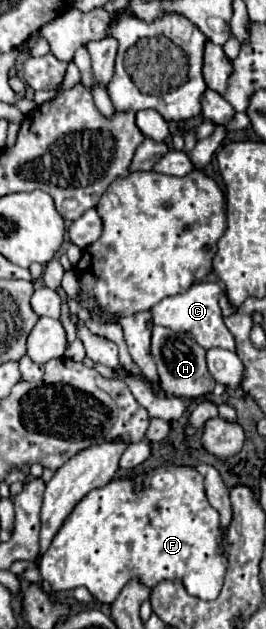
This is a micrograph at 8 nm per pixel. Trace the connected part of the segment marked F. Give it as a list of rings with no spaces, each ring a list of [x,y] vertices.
[[[166,462],[166,464],[160,464],[158,468],[154,468],[154,470],[150,470],[146,474],[146,478],[142,480],[142,488],[136,488],[134,478],[118,478],[118,480],[112,480],[106,486],[102,486],[102,488],[92,490],[90,494],[86,494],[86,498],[82,498],[82,502],[78,502],[78,506],[74,506],[74,510],[66,516],[66,522],[60,526],[60,530],[54,536],[50,548],[40,556],[38,570],[40,570],[42,578],[46,582],[50,582],[52,590],[62,592],[62,590],[70,590],[70,588],[76,588],[76,586],[86,586],[90,590],[90,594],[98,602],[106,602],[106,604],[112,604],[118,598],[118,594],[122,592],[122,588],[130,580],[134,580],[134,578],[140,580],[140,584],[144,584],[148,588],[154,588],[154,586],[158,586],[158,582],[166,582],[166,580],[182,582],[182,586],[188,590],[190,596],[196,596],[196,598],[202,598],[202,600],[214,600],[220,594],[220,590],[222,590],[222,580],[224,580],[224,572],[226,572],[226,534],[224,534],[224,530],[220,526],[220,514],[218,514],[218,510],[214,510],[210,506],[210,502],[206,500],[202,474],[198,474],[198,470],[194,466]]]

